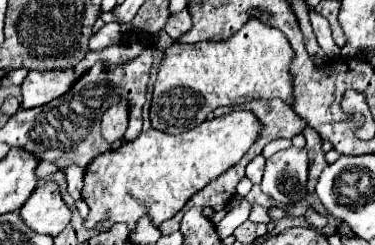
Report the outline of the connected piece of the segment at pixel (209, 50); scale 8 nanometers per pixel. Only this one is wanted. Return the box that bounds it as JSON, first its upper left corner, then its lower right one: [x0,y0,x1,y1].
[150,19,290,133]

